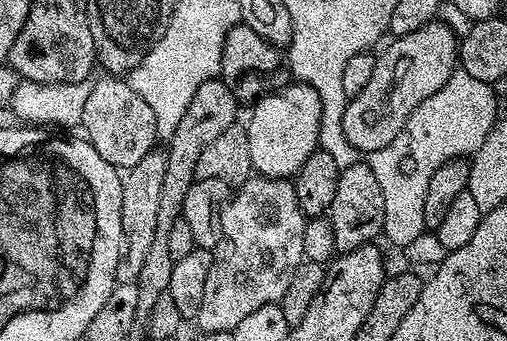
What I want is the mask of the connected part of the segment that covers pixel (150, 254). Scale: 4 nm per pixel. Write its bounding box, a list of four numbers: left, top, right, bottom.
[136,78,239,325]

